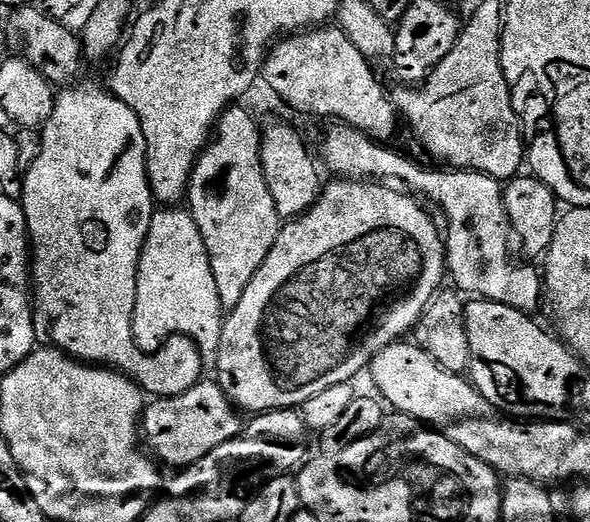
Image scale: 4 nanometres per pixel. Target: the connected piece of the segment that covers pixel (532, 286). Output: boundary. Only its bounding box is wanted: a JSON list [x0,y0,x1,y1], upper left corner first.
[323,124,545,312]

